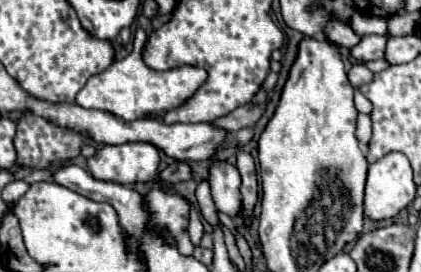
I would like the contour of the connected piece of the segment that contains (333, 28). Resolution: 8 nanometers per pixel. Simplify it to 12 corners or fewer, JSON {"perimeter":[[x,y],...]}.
{"perimeter":[[331,19],[325,25],[327,41],[351,49],[359,35],[345,23]]}

